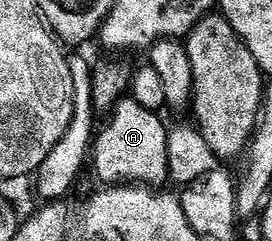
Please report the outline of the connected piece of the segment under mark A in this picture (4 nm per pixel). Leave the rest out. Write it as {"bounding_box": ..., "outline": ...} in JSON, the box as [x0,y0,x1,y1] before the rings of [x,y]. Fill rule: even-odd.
{"bounding_box":[93,99,168,187],"outline":[[[134,99],[120,100],[110,110],[107,126],[98,130],[93,141],[93,165],[95,173],[111,187],[124,183],[138,183],[143,187],[159,187],[168,180],[167,135],[168,126],[163,126],[160,114],[154,109],[141,107]]]}

